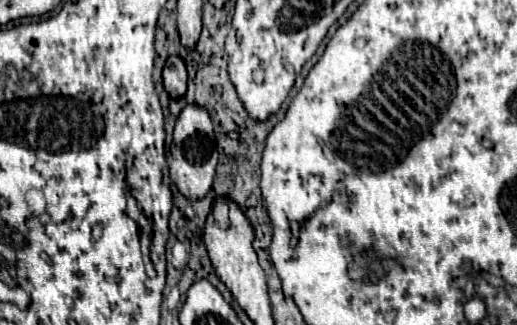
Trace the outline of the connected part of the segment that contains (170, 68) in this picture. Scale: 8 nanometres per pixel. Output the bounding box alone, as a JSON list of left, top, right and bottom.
[162,56,186,98]

